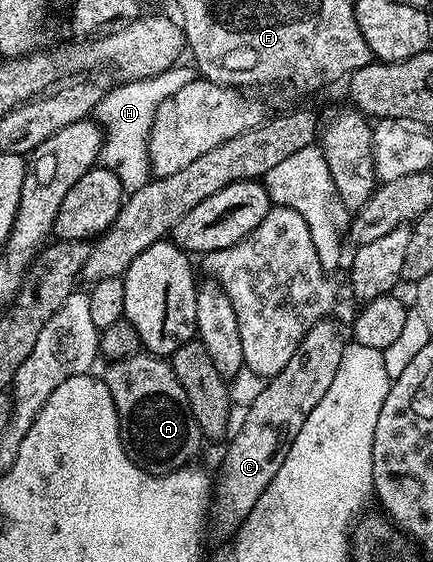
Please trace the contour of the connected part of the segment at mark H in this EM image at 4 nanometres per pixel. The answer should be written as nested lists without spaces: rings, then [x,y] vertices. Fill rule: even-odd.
[[[172,65],[168,71],[144,80],[127,81],[120,87],[109,88],[93,111],[96,122],[103,128],[103,143],[99,162],[105,169],[112,170],[120,179],[127,194],[135,193],[147,184],[150,171],[150,133],[160,105],[184,87],[184,84],[197,80],[197,68],[187,65]]]

